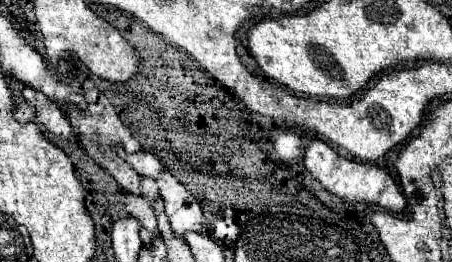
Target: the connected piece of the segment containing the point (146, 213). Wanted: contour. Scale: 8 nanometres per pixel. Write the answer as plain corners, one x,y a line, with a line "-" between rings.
141,176
141,194
133,196
123,192
123,210
127,216
133,216
141,224
141,240
145,246
151,246
153,238
157,236
157,220
153,214
153,202
159,190
153,178

